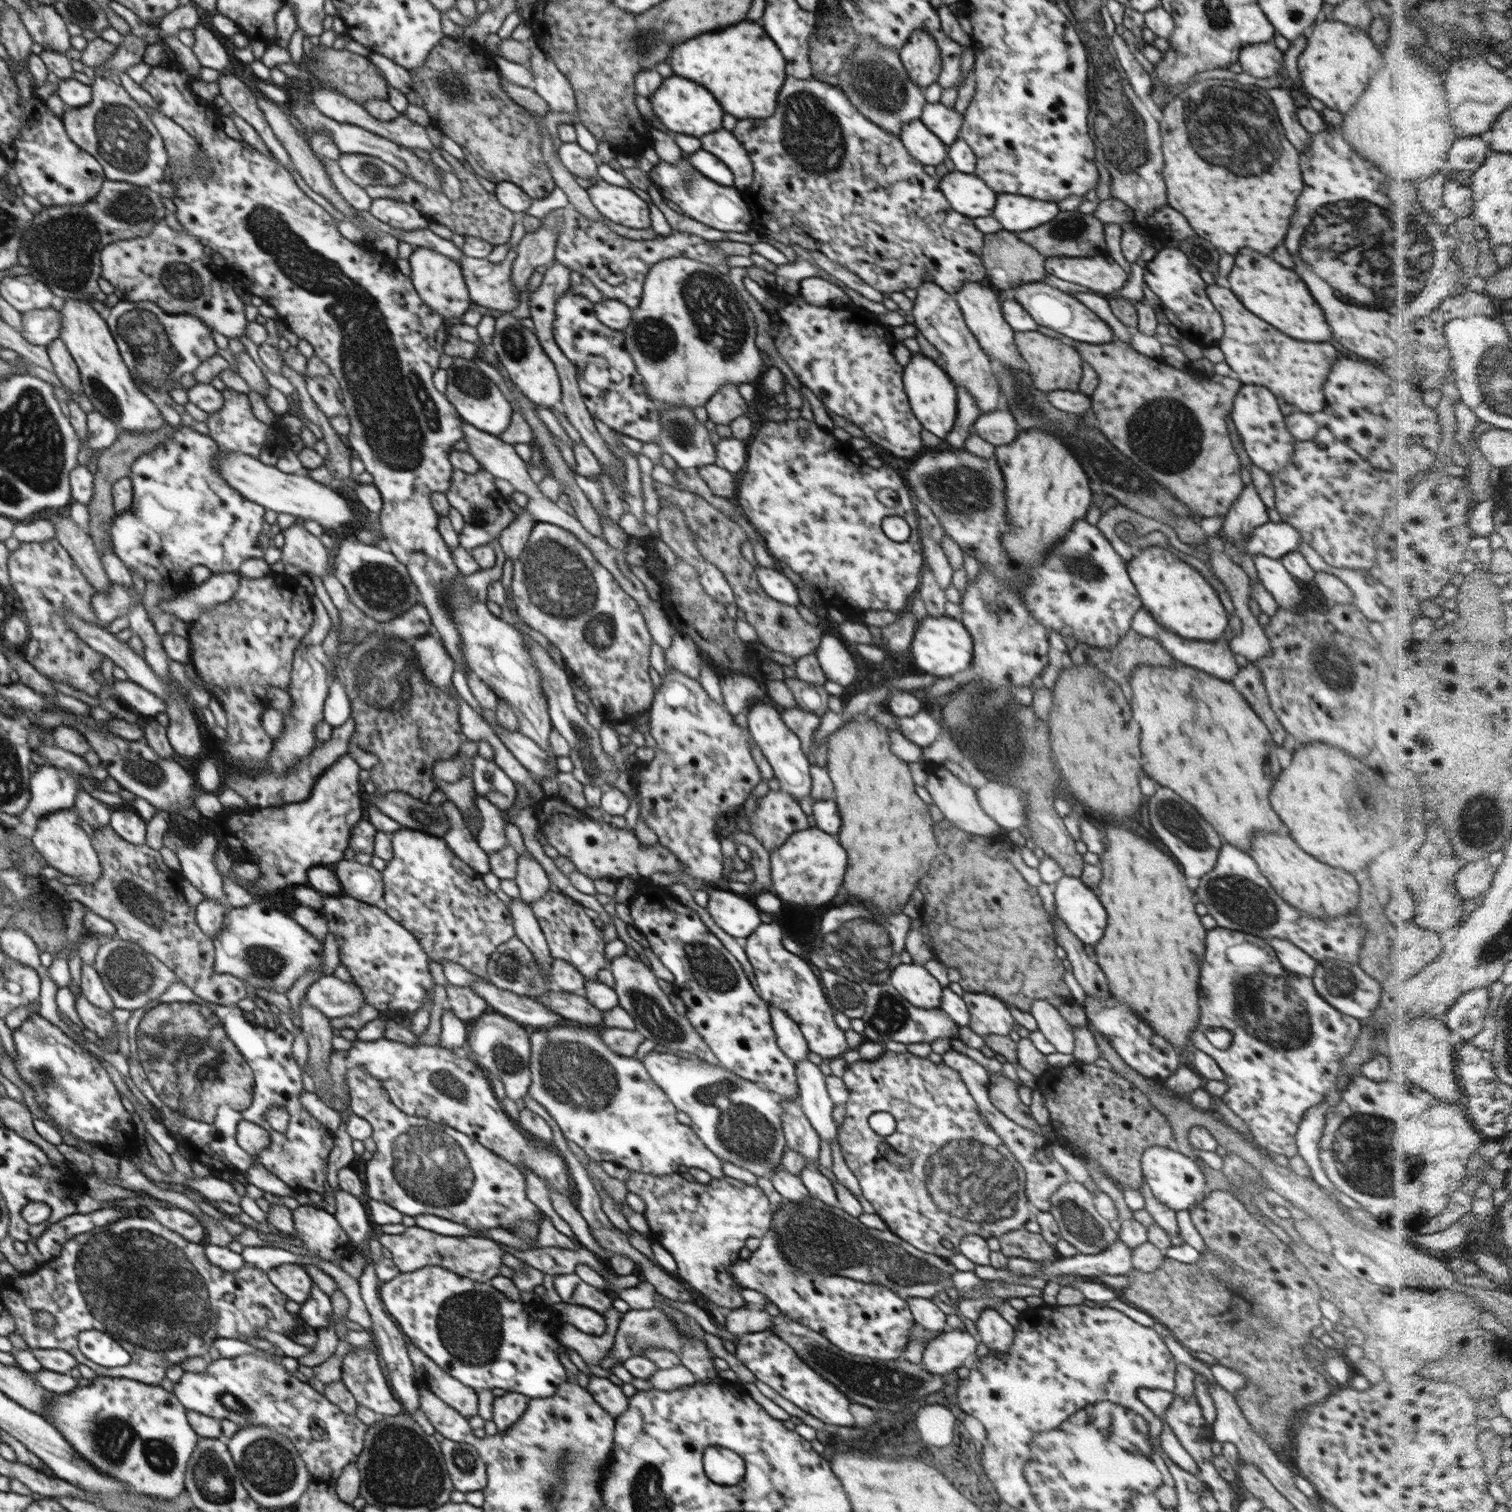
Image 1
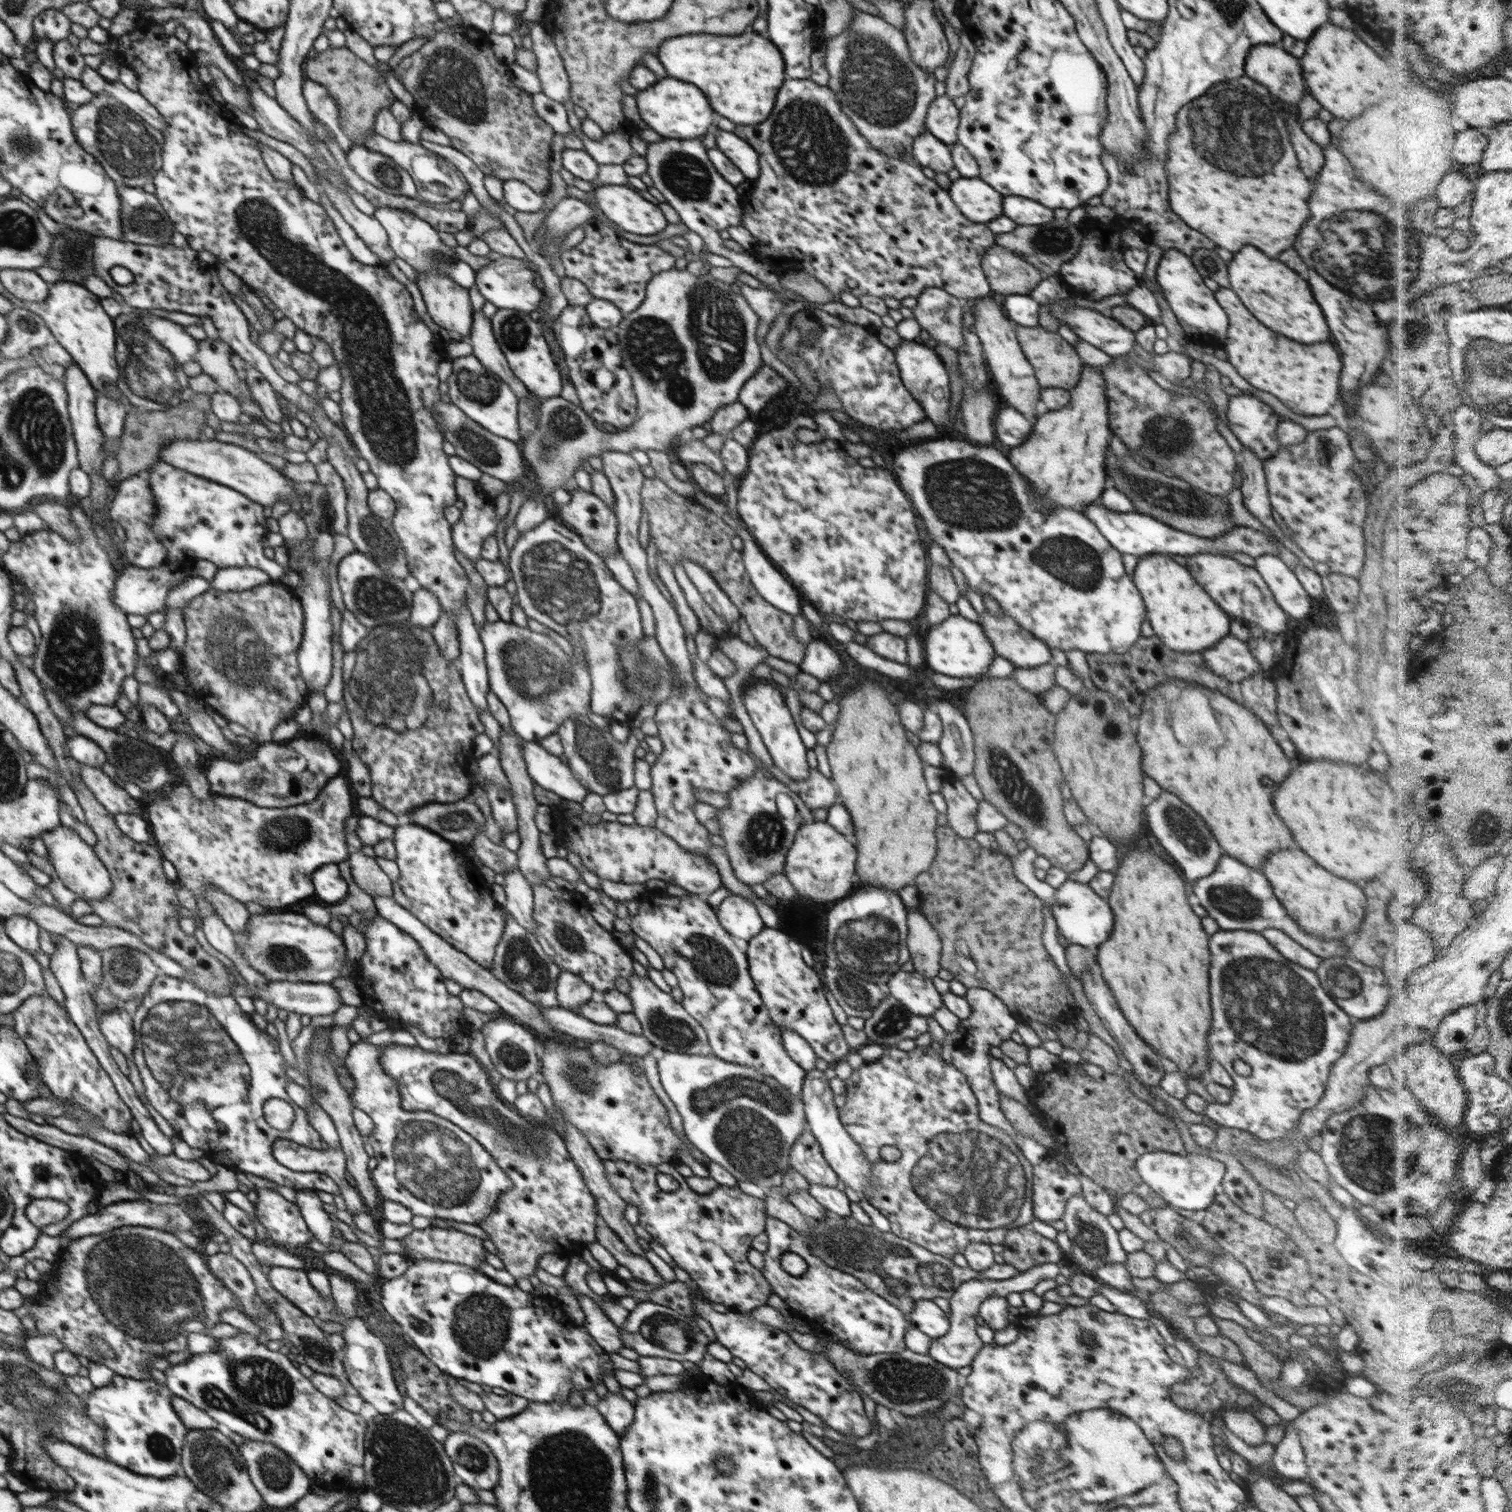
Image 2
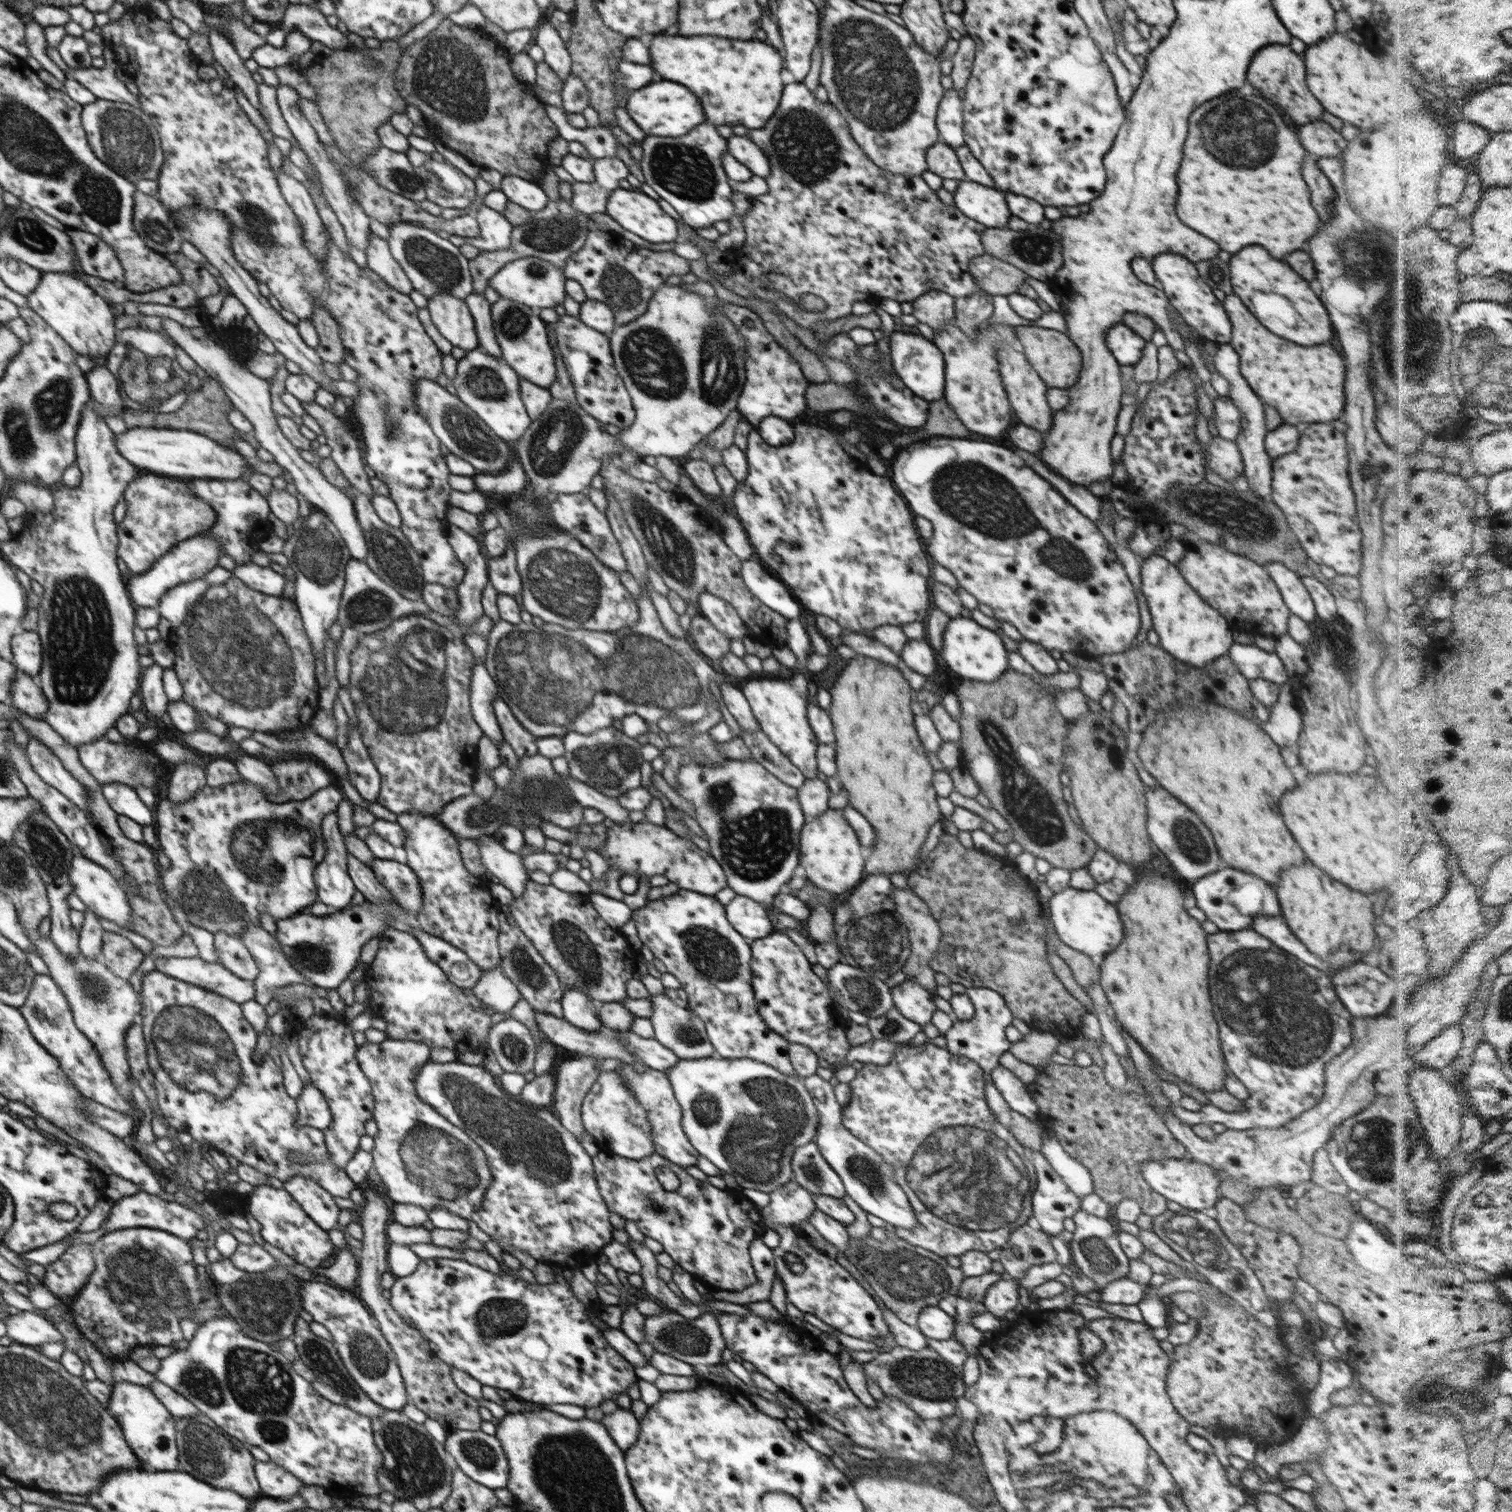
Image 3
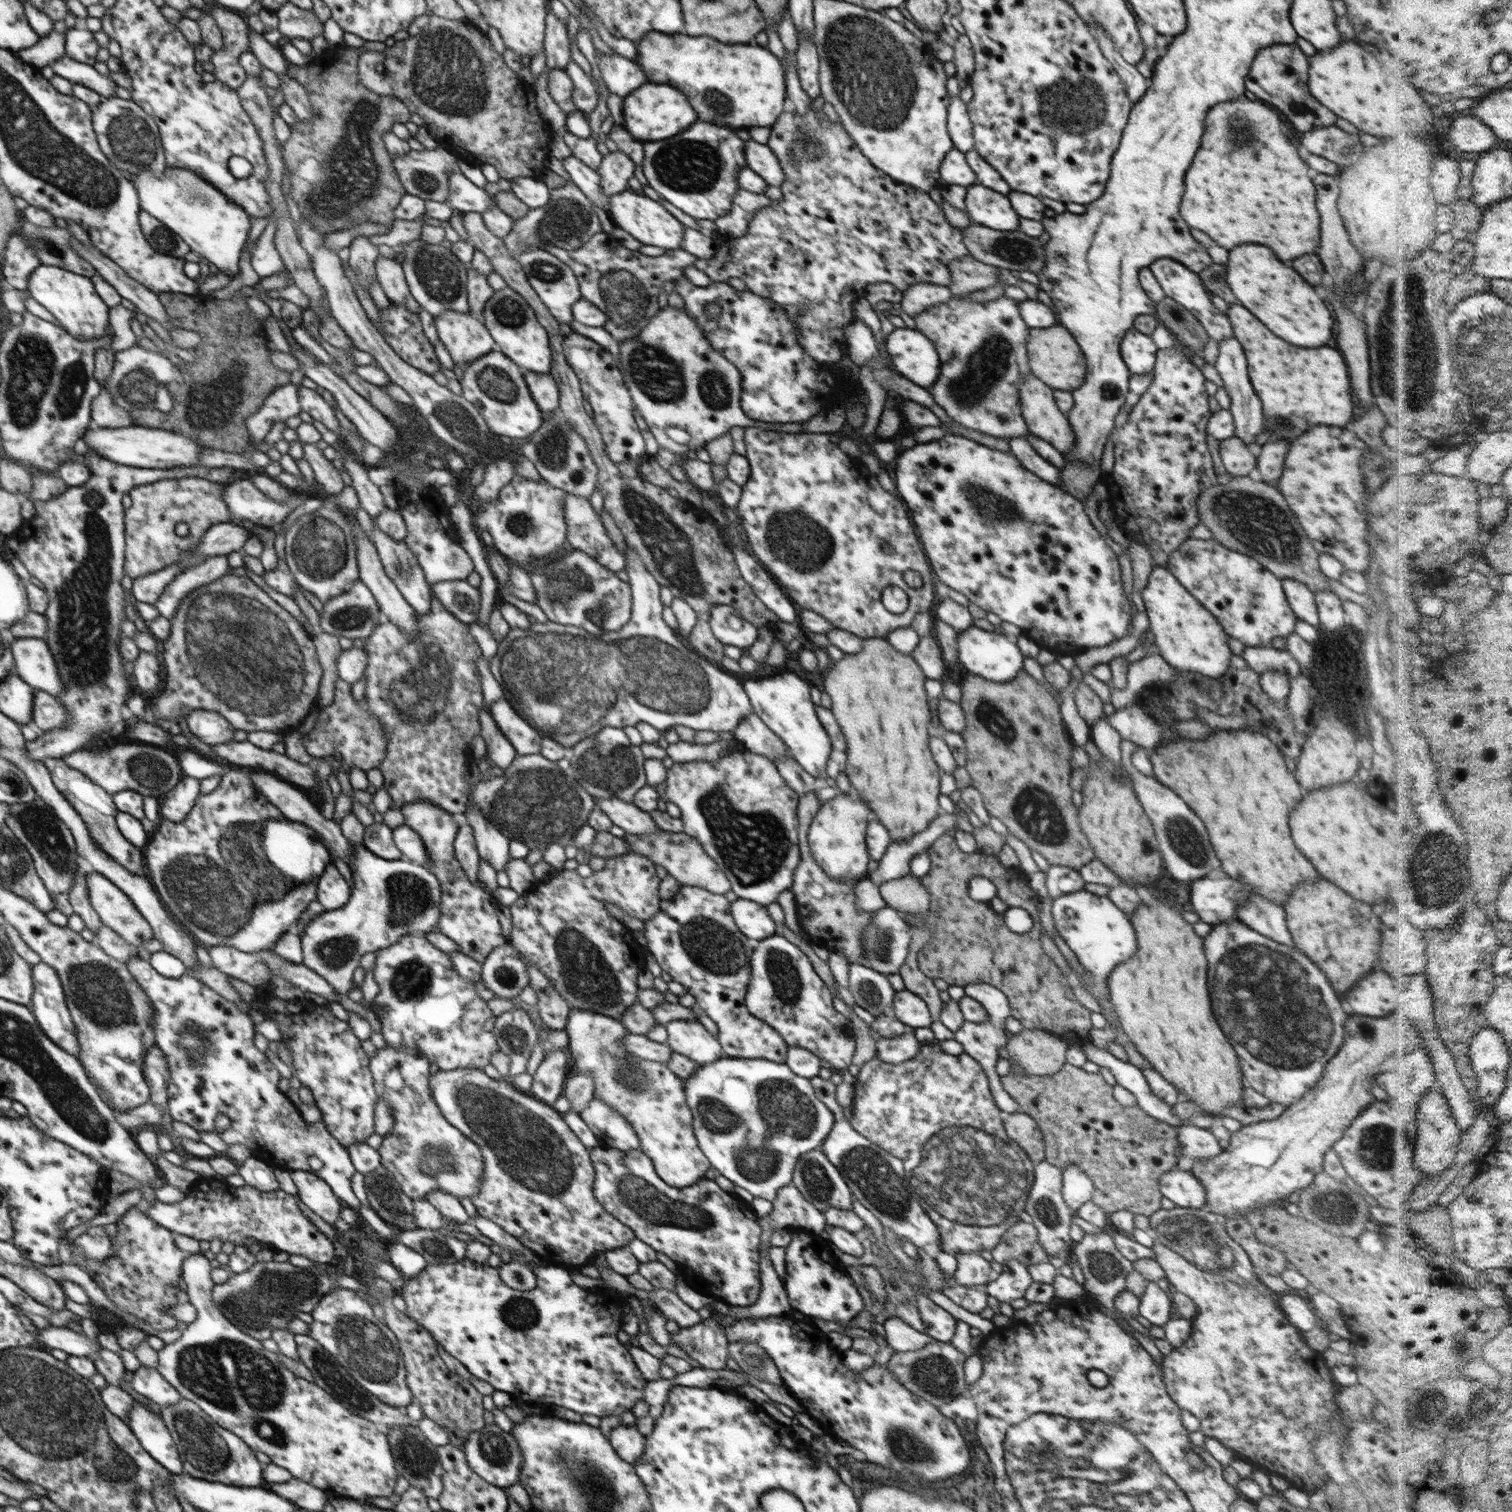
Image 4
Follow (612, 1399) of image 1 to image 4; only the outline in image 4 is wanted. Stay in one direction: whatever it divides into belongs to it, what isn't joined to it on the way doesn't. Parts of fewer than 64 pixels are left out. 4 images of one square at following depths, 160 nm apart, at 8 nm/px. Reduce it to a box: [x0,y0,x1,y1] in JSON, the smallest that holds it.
[609,1424,645,1464]

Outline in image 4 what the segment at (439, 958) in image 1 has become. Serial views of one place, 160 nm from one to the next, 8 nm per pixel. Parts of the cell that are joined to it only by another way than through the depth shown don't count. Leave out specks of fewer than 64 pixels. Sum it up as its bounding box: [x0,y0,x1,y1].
[401,801,507,964]

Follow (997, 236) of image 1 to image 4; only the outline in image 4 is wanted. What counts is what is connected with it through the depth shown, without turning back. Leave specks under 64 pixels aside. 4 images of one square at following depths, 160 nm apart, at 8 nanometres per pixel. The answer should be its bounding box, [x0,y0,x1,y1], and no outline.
[948,254,1004,296]

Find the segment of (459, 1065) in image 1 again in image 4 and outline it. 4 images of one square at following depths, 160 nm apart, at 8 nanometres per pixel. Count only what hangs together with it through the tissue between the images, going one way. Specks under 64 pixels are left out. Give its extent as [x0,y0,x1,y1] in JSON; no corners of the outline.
[428,1068,635,1266]

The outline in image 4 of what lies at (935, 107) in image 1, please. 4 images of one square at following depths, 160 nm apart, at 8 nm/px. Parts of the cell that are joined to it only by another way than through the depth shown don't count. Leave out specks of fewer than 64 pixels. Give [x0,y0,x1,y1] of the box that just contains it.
[946,97,975,152]

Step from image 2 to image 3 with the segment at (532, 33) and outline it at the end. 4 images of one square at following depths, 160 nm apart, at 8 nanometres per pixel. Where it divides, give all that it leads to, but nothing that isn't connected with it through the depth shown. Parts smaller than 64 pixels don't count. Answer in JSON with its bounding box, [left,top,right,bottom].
[534,19,571,82]

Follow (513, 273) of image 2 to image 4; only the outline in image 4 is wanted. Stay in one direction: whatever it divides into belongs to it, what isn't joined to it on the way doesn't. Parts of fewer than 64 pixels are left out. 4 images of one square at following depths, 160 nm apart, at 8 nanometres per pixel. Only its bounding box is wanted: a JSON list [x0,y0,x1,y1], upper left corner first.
[517,248,581,327]

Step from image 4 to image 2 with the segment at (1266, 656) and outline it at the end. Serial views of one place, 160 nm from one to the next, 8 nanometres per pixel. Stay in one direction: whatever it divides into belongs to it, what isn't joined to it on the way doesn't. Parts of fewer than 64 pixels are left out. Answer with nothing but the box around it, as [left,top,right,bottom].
[1200,635,1260,683]

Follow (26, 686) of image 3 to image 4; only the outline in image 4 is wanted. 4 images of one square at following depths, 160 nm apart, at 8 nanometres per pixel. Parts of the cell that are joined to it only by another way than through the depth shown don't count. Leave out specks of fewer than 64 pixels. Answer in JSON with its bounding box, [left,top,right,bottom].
[32,689,69,732]

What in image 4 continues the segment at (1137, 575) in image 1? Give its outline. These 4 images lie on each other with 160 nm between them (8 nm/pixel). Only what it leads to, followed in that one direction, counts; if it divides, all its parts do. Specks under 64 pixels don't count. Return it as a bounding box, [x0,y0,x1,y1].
[1142,566,1233,678]

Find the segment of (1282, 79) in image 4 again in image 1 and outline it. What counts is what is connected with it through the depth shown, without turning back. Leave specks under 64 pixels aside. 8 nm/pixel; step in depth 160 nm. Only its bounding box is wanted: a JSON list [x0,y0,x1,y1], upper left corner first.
[1237,40,1284,79]

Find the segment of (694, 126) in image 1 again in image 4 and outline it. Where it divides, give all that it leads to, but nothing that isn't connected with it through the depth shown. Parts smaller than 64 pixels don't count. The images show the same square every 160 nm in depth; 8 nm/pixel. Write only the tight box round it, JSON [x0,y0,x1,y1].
[622,84,696,142]

